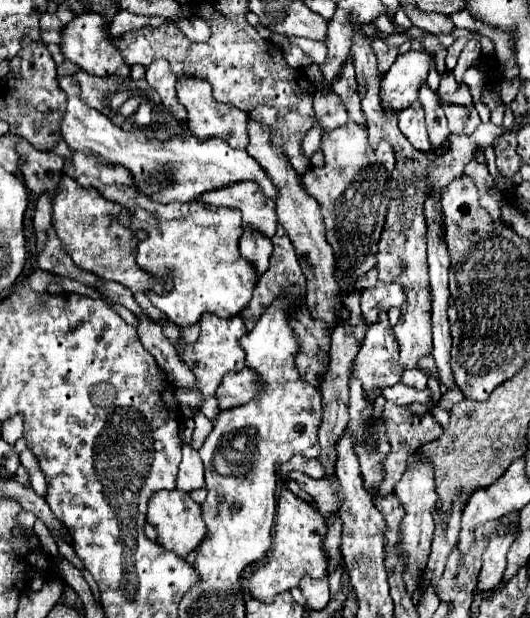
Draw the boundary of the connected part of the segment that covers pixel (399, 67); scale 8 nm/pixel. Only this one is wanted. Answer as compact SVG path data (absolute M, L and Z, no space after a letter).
M415 50L397 56L395 64L385 74L379 90L387 112L397 114L417 100L419 86L425 82L429 72L429 60L431 56L427 52Z

